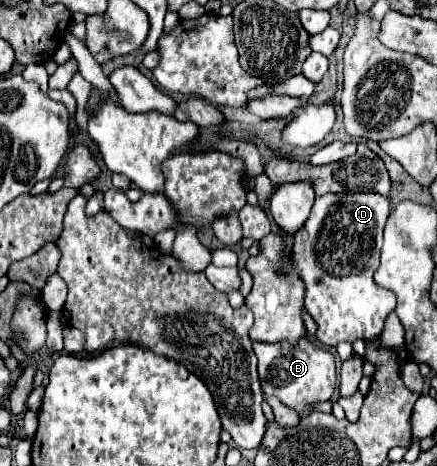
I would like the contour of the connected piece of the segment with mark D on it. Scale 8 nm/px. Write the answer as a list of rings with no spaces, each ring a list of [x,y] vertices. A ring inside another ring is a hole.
[[[327,193],[327,195],[315,199],[309,219],[307,219],[305,225],[295,233],[295,241],[293,241],[293,247],[291,247],[289,257],[291,257],[291,263],[293,263],[295,275],[305,283],[305,309],[307,309],[307,313],[315,319],[315,323],[317,323],[317,339],[319,339],[327,349],[333,349],[339,341],[349,341],[349,343],[353,343],[355,339],[363,339],[363,341],[365,341],[365,339],[375,339],[375,337],[379,337],[381,331],[383,331],[383,325],[385,325],[385,317],[395,309],[395,295],[393,295],[393,291],[383,289],[383,287],[379,287],[379,285],[373,281],[373,273],[375,273],[375,269],[379,267],[379,251],[381,251],[381,243],[383,243],[383,227],[385,227],[385,221],[387,221],[387,217],[389,217],[389,211],[391,211],[389,199],[383,197],[383,195],[377,195],[377,193]]]

